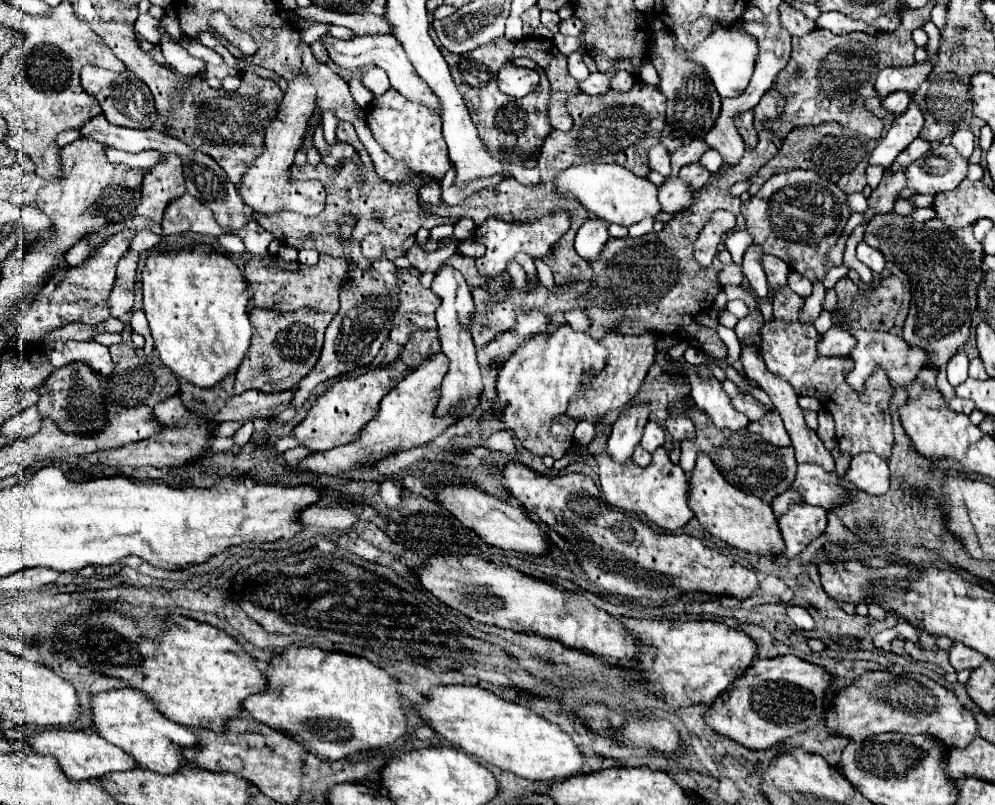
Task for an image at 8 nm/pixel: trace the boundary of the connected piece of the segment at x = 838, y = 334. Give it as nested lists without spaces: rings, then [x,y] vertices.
[[[830,327],[818,343],[820,355],[848,355],[852,347],[856,347],[856,337],[848,335],[848,331],[840,331],[840,327]]]

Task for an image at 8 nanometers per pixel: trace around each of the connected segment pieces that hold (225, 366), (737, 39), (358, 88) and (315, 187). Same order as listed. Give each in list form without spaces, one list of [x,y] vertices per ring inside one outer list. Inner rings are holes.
[[[204,243],[172,253],[148,255],[142,269],[142,289],[144,311],[152,329],[154,347],[162,363],[178,377],[188,379],[196,387],[216,387],[224,377],[232,375],[240,367],[252,339],[252,325],[248,319],[250,287],[244,281],[238,265],[226,255]]]
[[[736,27],[716,29],[694,51],[688,51],[686,55],[688,55],[688,59],[700,63],[708,71],[720,97],[738,97],[748,87],[750,77],[754,73],[754,65],[756,65],[756,57],[758,57],[758,43],[744,29],[736,29]]]
[[[354,71],[352,73],[352,79],[348,81],[348,85],[350,85],[350,93],[352,93],[352,97],[356,99],[356,103],[360,105],[360,107],[368,107],[368,103],[372,103],[372,99],[374,99],[374,95],[372,95],[372,91],[368,91],[364,85],[362,85],[362,71]]]
[[[296,75],[288,81],[288,89],[284,91],[282,101],[278,103],[278,113],[270,121],[268,131],[264,135],[264,151],[256,157],[256,163],[248,167],[244,179],[240,181],[242,201],[254,209],[256,213],[274,215],[276,211],[298,211],[302,215],[318,215],[324,209],[326,191],[320,181],[296,181],[288,175],[294,165],[294,155],[302,147],[308,135],[308,121],[316,107],[316,89],[310,83],[308,75]]]

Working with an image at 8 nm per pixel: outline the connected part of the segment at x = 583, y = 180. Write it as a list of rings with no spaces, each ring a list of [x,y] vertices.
[[[576,165],[558,175],[556,189],[574,195],[588,211],[600,215],[608,223],[630,227],[644,217],[656,217],[662,207],[658,203],[658,187],[648,177],[636,177],[620,165]]]

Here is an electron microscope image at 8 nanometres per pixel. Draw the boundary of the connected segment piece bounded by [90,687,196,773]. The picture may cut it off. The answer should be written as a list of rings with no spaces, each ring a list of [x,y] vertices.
[[[110,689],[102,693],[94,693],[90,697],[92,707],[92,721],[94,729],[106,739],[108,743],[120,747],[124,753],[132,755],[140,767],[152,769],[156,773],[174,773],[184,765],[184,757],[180,753],[182,747],[192,747],[196,743],[194,733],[166,719],[162,713],[156,711],[154,703],[134,689]]]

